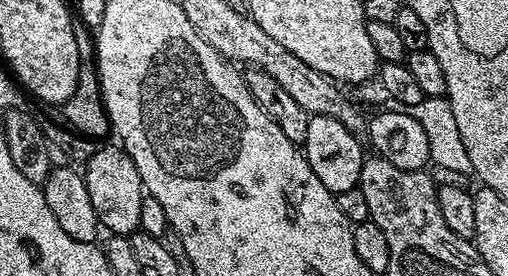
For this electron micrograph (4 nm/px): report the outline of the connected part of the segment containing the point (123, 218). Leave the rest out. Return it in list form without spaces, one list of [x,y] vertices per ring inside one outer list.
[[[116,143],[103,145],[96,148],[94,155],[83,166],[86,191],[90,195],[90,203],[94,203],[94,211],[101,226],[109,234],[131,235],[140,229],[142,199],[146,190],[138,175],[138,167],[134,167],[130,155],[123,147]]]

